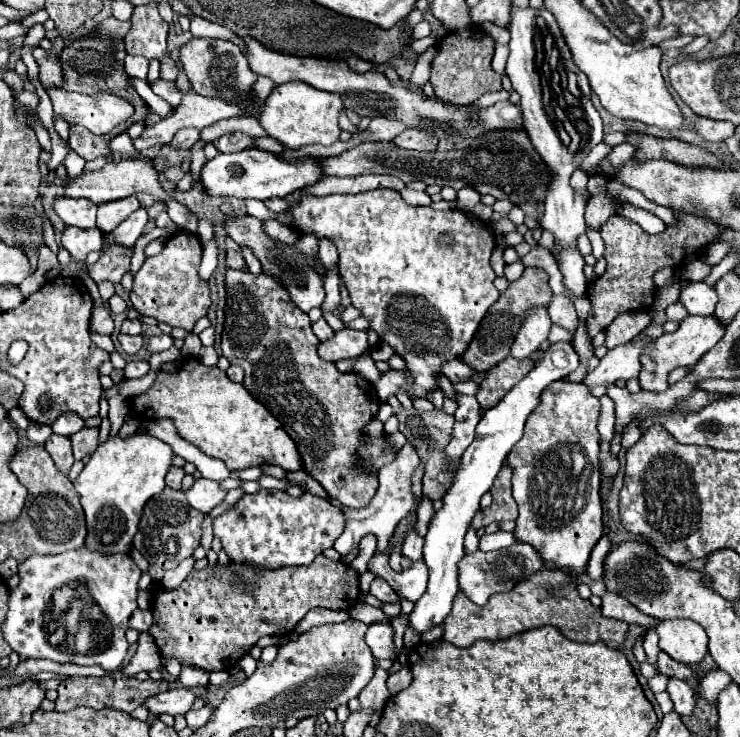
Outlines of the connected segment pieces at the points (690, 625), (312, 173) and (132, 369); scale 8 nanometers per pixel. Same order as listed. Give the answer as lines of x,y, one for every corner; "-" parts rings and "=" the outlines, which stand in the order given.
666,619
656,627
660,637
660,649
672,659
696,665
708,653
706,631
692,619
=
246,149
230,155
216,155
206,161
200,171
200,183
206,195
212,197
238,197
238,199
270,199
270,197
286,197
310,183
316,183
322,177
320,159
300,159
300,161
284,161
276,153
268,153
262,149
=
130,361
124,369
124,377
126,379
134,379
134,377
144,377
150,371
148,361

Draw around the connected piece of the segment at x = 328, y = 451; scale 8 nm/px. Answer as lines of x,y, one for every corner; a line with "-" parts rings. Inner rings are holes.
248,269
226,271
226,323
222,333
222,355
230,363
240,365
246,371
244,387
252,393
256,401
270,409
270,413
280,419
284,431
292,437
298,447
302,469
316,479
324,491
346,507
362,509
370,503
378,489
378,479
374,469
364,467
358,449
362,445
364,427
376,417
380,399
376,397
374,385
358,373
340,373
334,363
322,361
316,353
318,339
312,333
310,319
304,311
296,309
290,301
288,291
270,275
252,275

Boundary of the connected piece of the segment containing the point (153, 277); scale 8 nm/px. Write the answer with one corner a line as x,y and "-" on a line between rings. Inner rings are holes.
186,231
172,233
164,241
164,249
144,261
140,271
134,275
134,287
130,291
130,303
140,315
154,317
160,323
168,323
170,327
182,327
186,331
192,331
194,323
200,317
206,317
212,303
208,281
200,279
198,275
202,245
196,233
190,235

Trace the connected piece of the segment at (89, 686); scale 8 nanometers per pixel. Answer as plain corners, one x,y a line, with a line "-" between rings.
120,669
106,673
104,677
74,677
68,683
60,683
58,685
58,699
56,699
56,711
70,711
74,707
90,707
90,709
120,709
126,713
132,713
138,705
142,705
144,699
158,695
162,691
168,689
168,683
164,679
160,681
138,681
134,677
126,677
122,675

